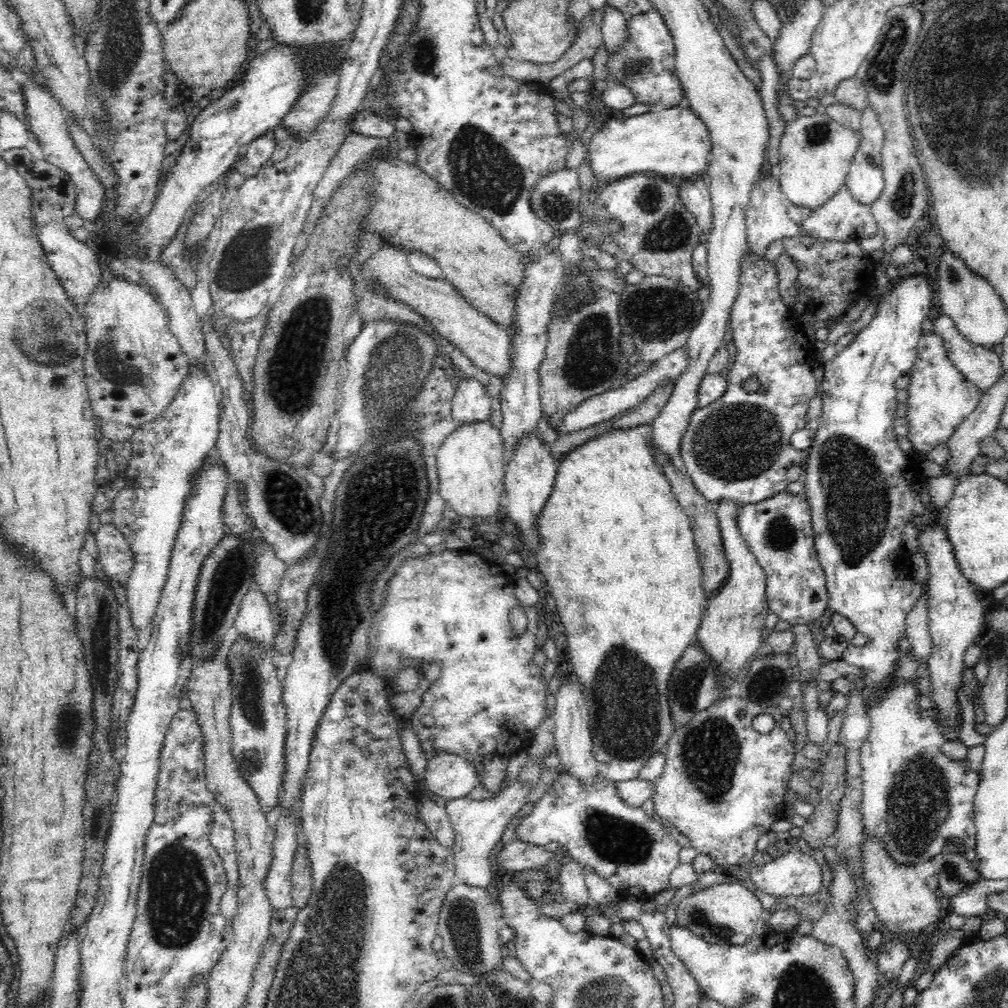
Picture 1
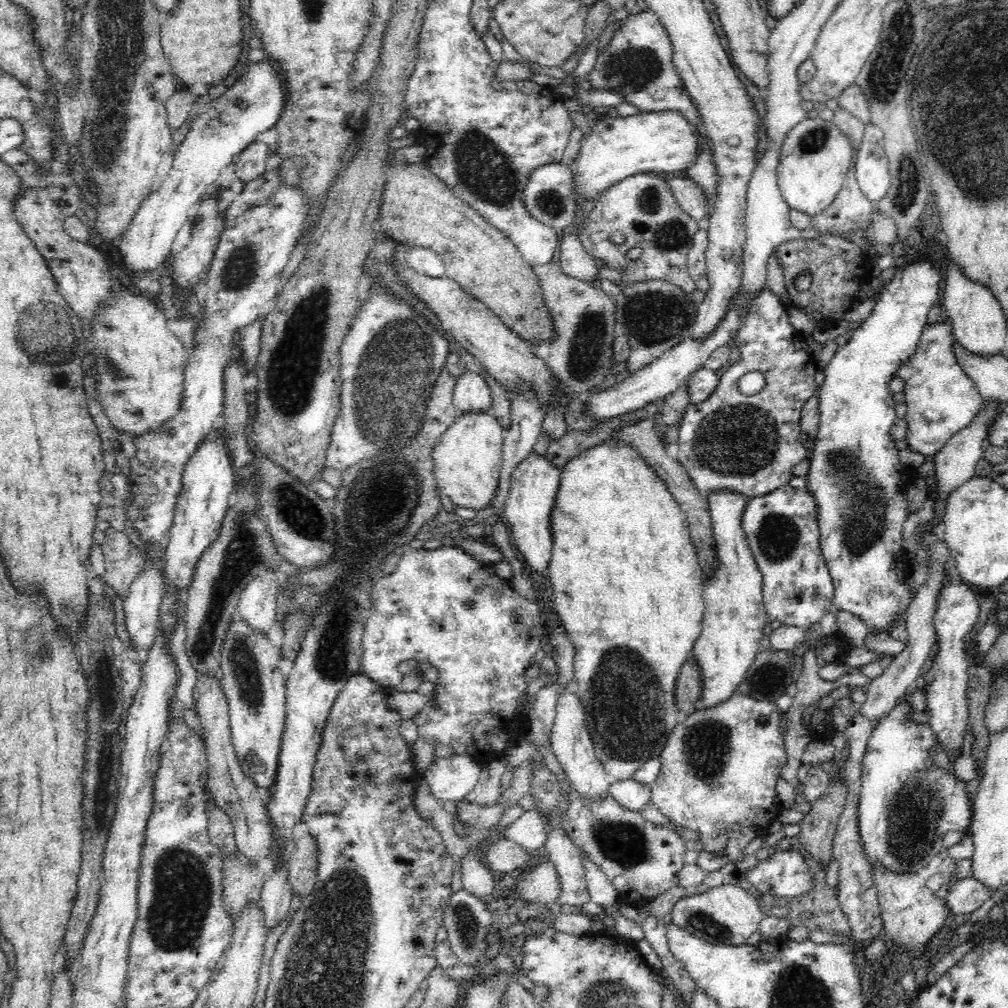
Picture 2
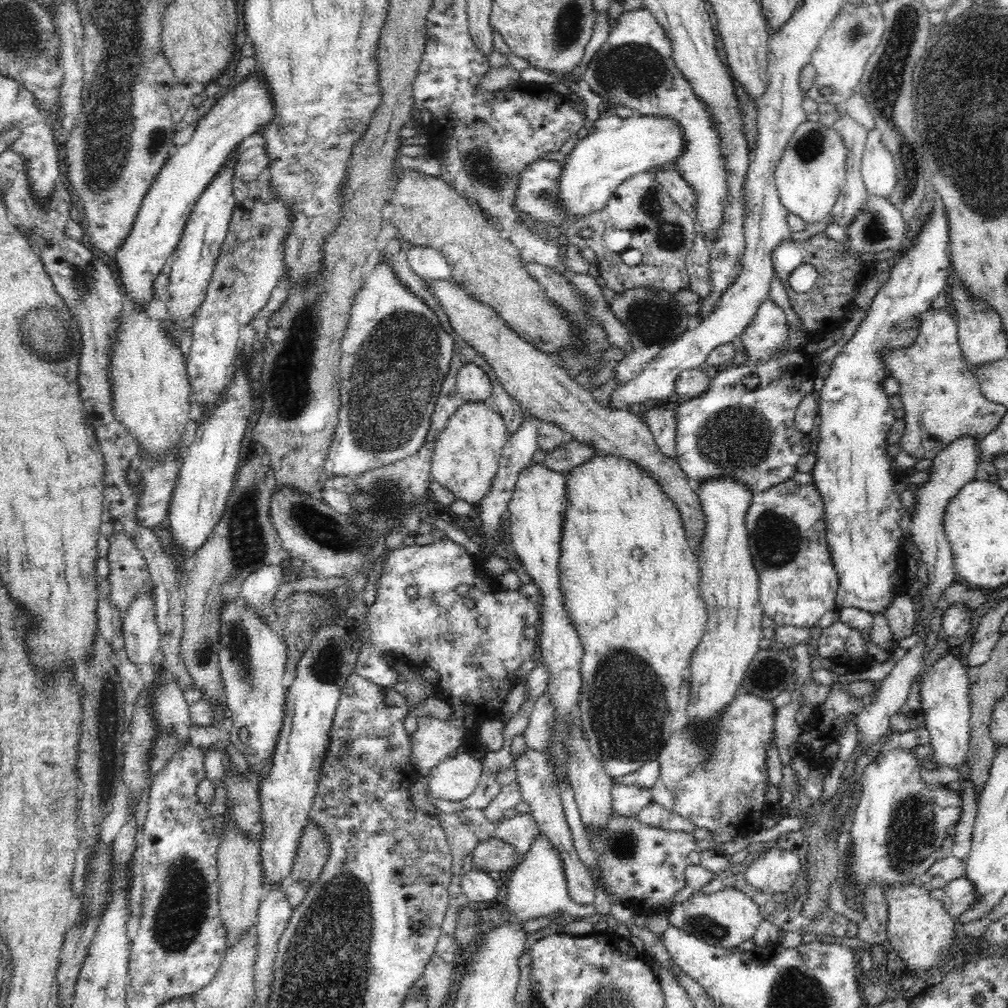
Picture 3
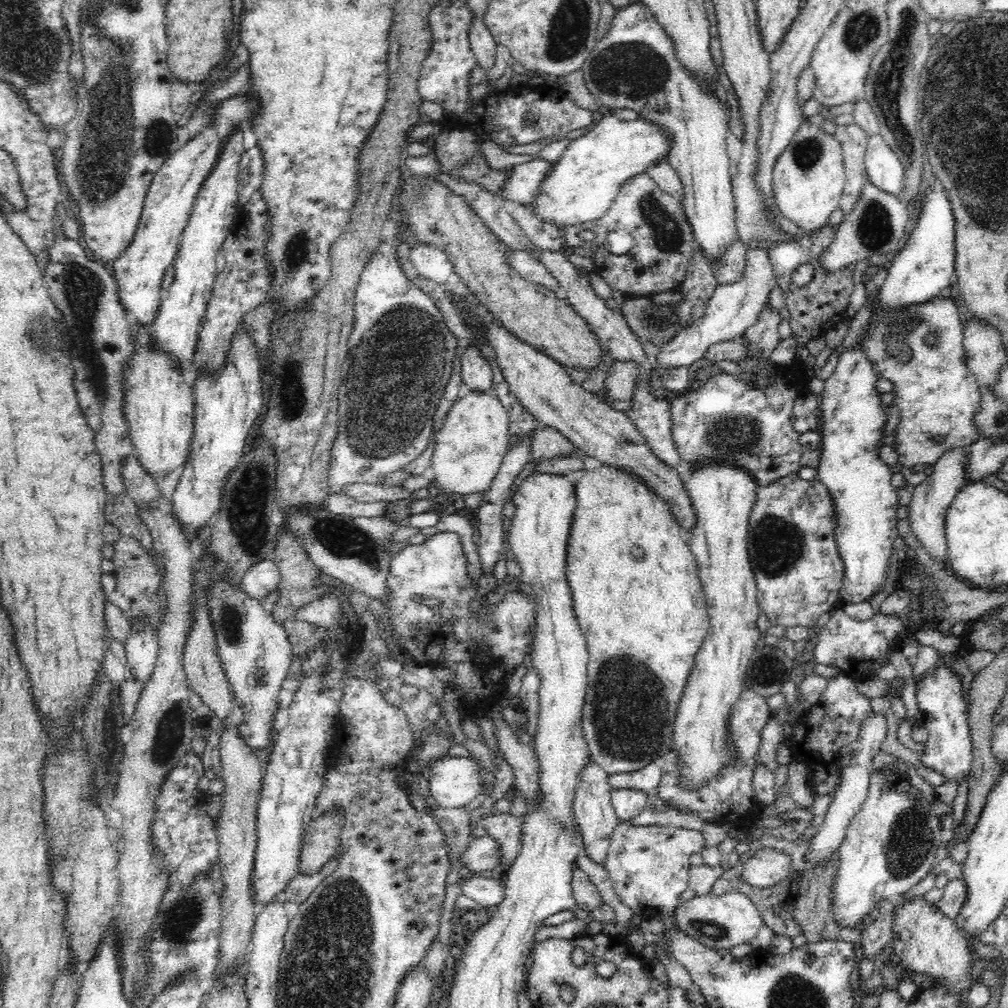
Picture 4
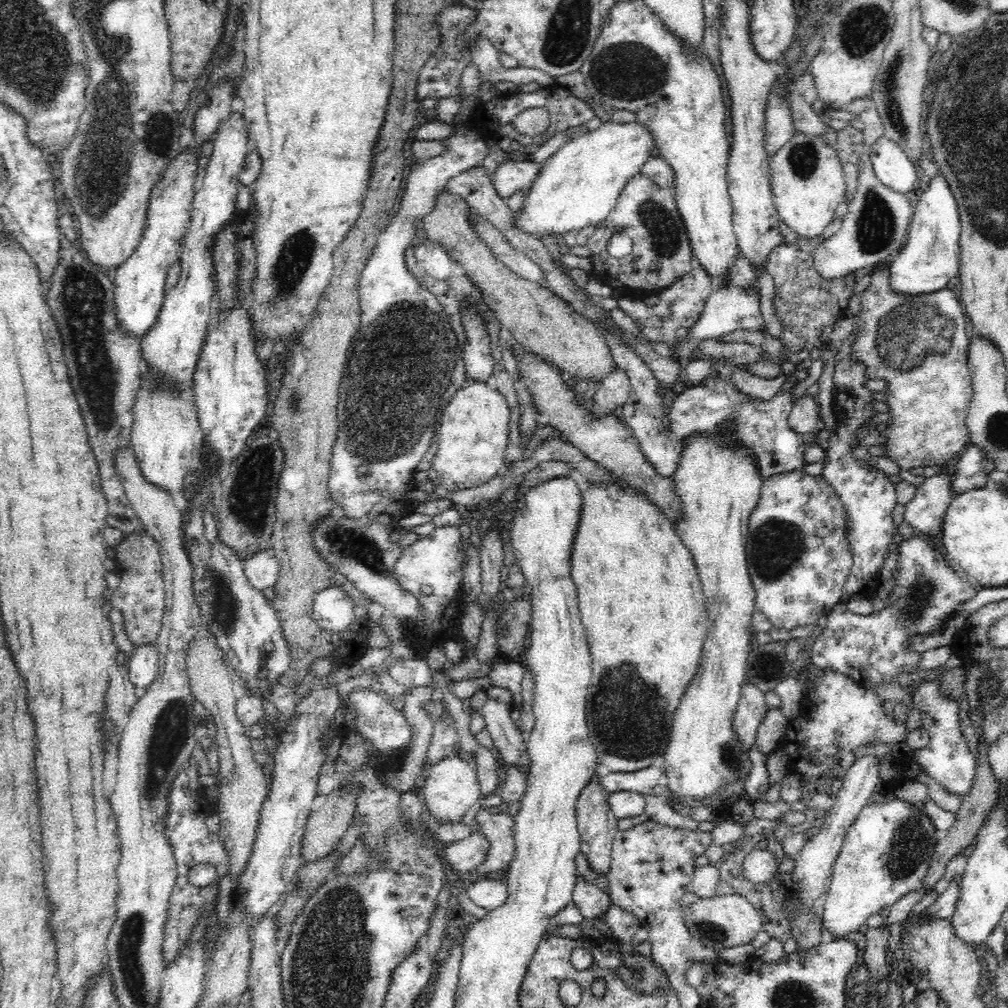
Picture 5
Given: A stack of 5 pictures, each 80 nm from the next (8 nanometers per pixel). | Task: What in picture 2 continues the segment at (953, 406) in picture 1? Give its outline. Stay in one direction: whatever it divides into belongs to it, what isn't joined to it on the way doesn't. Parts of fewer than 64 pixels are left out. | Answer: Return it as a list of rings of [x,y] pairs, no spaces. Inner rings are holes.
[[[943,315],[941,322],[927,324],[916,345],[912,360],[897,372],[897,376],[905,380],[903,393],[907,406],[905,415],[908,422],[905,438],[907,448],[925,457],[935,455],[954,434],[966,428],[986,406],[986,400],[979,393],[976,383],[960,367],[954,345],[952,322]]]

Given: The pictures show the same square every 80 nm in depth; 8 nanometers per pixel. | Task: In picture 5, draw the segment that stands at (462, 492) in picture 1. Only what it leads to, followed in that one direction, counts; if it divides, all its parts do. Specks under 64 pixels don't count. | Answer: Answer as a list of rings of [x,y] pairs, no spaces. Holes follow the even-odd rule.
[[[467,379],[440,414],[437,426],[439,447],[432,462],[433,477],[439,484],[444,484],[449,491],[453,491],[483,485],[496,476],[503,470],[505,450],[509,442],[509,418],[510,407],[498,389],[488,388],[484,381]]]

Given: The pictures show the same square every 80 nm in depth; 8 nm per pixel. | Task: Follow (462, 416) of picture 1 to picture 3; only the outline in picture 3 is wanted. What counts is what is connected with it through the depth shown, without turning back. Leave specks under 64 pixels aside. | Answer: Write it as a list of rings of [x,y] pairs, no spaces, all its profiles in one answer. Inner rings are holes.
[[[464,364],[456,378],[456,393],[466,401],[489,402],[492,384],[487,373],[476,364]]]

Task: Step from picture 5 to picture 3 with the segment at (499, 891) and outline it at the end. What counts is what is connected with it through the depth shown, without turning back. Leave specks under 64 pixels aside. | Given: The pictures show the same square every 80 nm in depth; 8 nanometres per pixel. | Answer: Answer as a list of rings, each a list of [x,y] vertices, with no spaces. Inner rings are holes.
[[[477,868],[462,874],[462,892],[466,894],[471,902],[481,906],[488,902],[494,902],[498,896],[498,884],[490,873],[482,872]]]

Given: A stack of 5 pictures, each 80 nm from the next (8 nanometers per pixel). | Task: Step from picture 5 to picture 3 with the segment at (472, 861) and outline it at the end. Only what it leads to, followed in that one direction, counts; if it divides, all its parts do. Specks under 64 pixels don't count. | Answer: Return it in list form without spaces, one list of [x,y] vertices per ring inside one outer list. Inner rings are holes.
[[[496,838],[479,842],[471,853],[473,868],[482,872],[510,872],[518,864],[522,856],[514,848]]]

